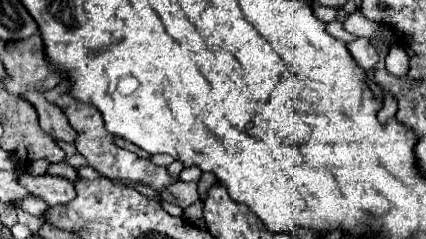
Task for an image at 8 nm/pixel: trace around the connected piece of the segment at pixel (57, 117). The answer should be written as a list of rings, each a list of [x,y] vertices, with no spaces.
[[[28,90],[28,92],[22,94],[22,98],[34,104],[34,108],[38,110],[40,126],[42,126],[52,138],[64,140],[64,142],[74,142],[76,132],[74,132],[74,128],[70,126],[70,122],[68,122],[68,118],[64,116],[64,112],[62,112],[60,106],[48,102],[42,92],[32,92],[32,90]]]

